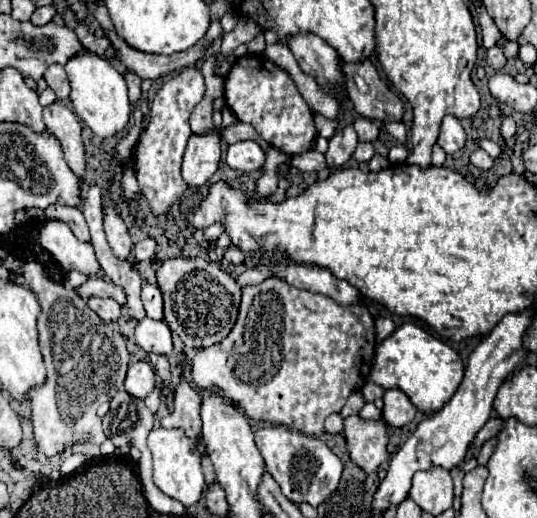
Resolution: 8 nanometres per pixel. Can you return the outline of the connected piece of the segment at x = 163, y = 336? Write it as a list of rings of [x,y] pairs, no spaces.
[[[145,317],[143,321],[135,325],[133,339],[135,339],[135,345],[143,349],[145,353],[169,355],[173,351],[169,325],[165,321],[155,321],[155,319]]]

